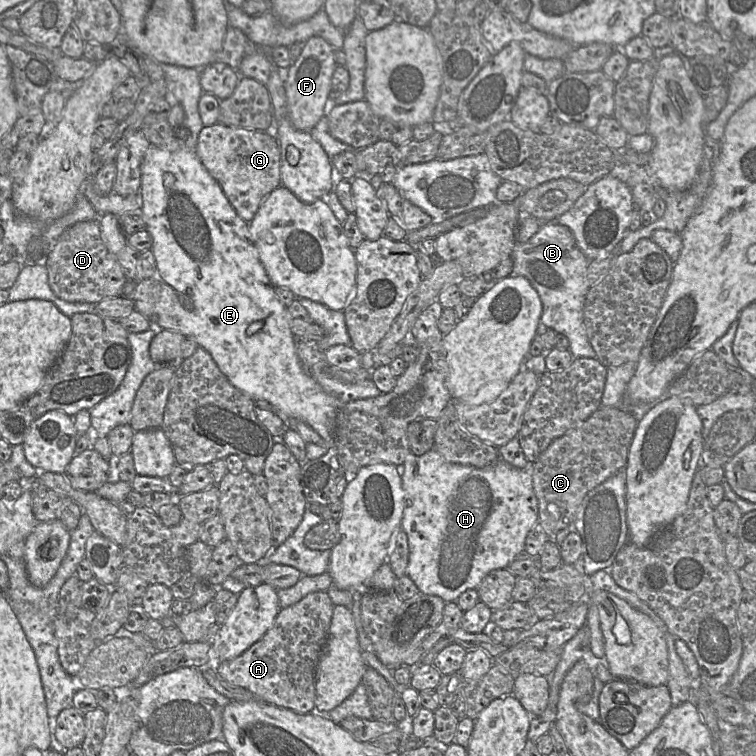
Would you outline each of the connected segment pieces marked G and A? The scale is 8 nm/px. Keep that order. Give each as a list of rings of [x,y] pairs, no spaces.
[[[275,120],[273,129],[268,129],[266,131],[258,131],[258,130],[248,130],[244,128],[236,128],[236,127],[229,127],[225,126],[220,123],[215,123],[211,126],[204,126],[198,136],[197,145],[195,148],[195,154],[199,158],[200,162],[204,166],[204,168],[208,171],[208,173],[219,183],[221,186],[224,194],[226,195],[227,199],[229,200],[232,207],[235,209],[238,216],[243,219],[245,222],[250,223],[254,216],[256,215],[257,211],[259,210],[260,206],[267,198],[267,196],[275,190],[277,187],[281,185],[281,174],[280,174],[280,145],[276,138],[275,133]]]
[[[327,591],[312,592],[296,604],[280,609],[264,636],[240,656],[219,663],[218,674],[245,688],[260,702],[299,714],[315,710],[315,670],[327,640],[334,604]]]

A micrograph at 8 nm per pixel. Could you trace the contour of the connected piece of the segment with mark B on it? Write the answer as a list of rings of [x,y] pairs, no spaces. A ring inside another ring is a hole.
[[[546,222],[526,242],[517,243],[512,250],[513,270],[510,276],[526,278],[542,302],[540,323],[564,334],[574,358],[597,358],[584,324],[584,303],[589,290],[587,267],[590,260],[579,249],[572,231],[557,222]]]

